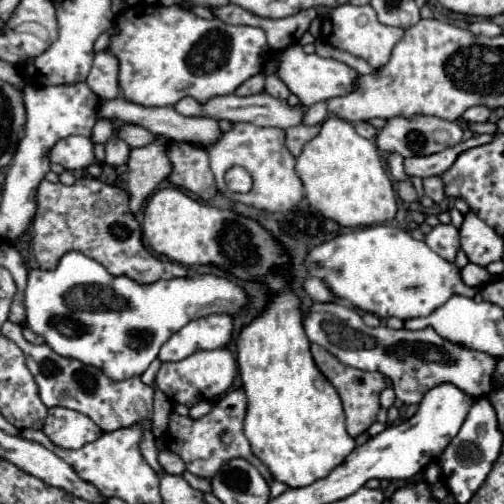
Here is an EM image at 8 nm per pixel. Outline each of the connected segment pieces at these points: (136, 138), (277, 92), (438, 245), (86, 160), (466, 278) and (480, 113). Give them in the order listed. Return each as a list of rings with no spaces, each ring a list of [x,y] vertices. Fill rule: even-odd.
[[[123,124],[119,130],[115,130],[115,136],[125,140],[131,148],[141,148],[141,146],[147,146],[155,140],[155,134],[147,132],[147,128],[133,126],[133,124]]]
[[[265,74],[265,92],[273,98],[279,98],[279,100],[287,100],[289,98],[289,88],[279,80],[277,74]]]
[[[433,228],[427,236],[425,236],[425,244],[437,252],[441,258],[453,262],[455,254],[459,252],[459,230],[457,228]]]
[[[87,136],[63,138],[51,148],[49,160],[55,164],[61,164],[65,170],[87,168],[89,164],[95,164],[93,142]]]
[[[469,262],[465,268],[461,268],[461,280],[463,280],[467,286],[477,288],[477,286],[483,286],[483,284],[493,282],[493,280],[495,280],[495,276],[493,276],[493,274],[489,274],[489,272],[487,272],[487,268],[483,268],[483,266],[479,266],[479,264],[471,264],[471,262]]]
[[[473,106],[473,108],[467,108],[467,110],[461,114],[461,122],[465,122],[465,124],[487,122],[489,118],[491,118],[491,110],[485,108],[485,106]]]

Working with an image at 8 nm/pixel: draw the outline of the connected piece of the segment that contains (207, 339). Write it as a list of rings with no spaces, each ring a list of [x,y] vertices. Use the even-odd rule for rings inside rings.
[[[215,314],[215,316],[191,320],[191,324],[183,326],[167,340],[167,344],[163,344],[159,352],[159,360],[179,362],[199,350],[225,348],[231,342],[233,328],[235,324],[229,314]]]

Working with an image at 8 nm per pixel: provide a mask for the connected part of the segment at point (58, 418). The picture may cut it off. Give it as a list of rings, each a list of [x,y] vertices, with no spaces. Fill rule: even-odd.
[[[61,406],[49,410],[43,432],[61,448],[81,448],[103,434],[103,430],[89,416]]]

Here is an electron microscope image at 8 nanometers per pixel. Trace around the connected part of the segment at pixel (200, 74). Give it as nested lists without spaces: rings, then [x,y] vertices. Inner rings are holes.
[[[137,4],[145,8],[125,8],[117,16],[117,30],[111,36],[111,44],[107,48],[119,60],[119,88],[127,100],[139,106],[173,106],[183,96],[193,96],[199,102],[207,102],[213,96],[233,94],[237,86],[241,86],[251,76],[263,72],[263,64],[267,64],[267,42],[265,32],[253,26],[231,26],[223,20],[205,20],[195,16],[189,8],[181,4],[161,6],[153,4]]]

